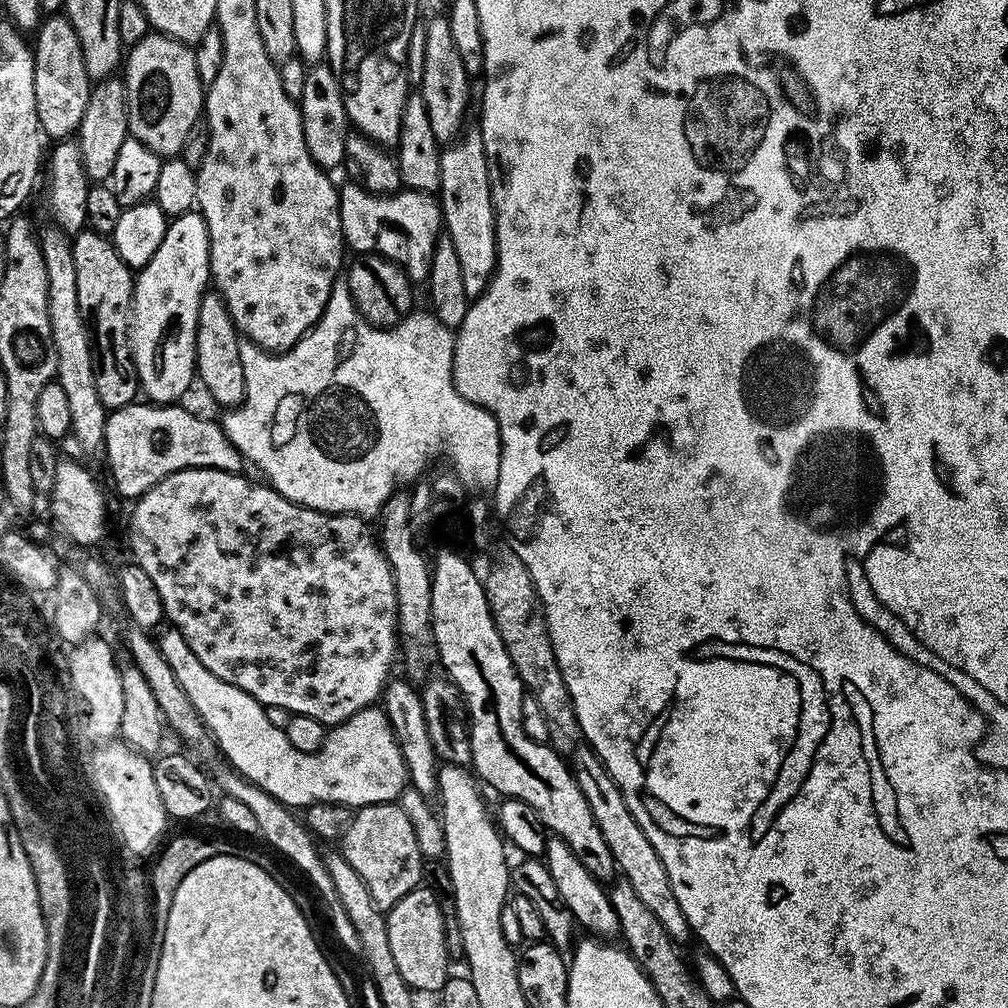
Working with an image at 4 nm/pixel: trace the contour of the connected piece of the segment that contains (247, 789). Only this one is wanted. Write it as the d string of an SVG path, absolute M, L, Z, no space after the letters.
M227 770L218 780L218 788L224 796L238 798L250 810L254 810L254 818L258 821L258 833L276 852L281 852L298 871L304 872L304 876L320 891L324 904L328 907L328 920L332 923L332 932L336 940L348 952L354 954L360 952L358 934L354 931L354 925L350 918L346 918L346 910L342 910L342 902L338 902L338 894L334 894L334 882L330 882L330 874L326 874L326 866L320 857L321 849L316 848L317 841L308 831L303 819L293 809L288 808L282 802L278 802L266 790L262 790L256 784L251 784L244 776L235 770Z

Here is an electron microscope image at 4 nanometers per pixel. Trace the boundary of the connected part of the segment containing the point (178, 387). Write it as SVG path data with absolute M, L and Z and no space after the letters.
M193 210L181 216L171 217L166 234L162 238L162 246L154 250L154 258L146 262L144 268L139 269L134 276L134 299L132 302L132 319L130 321L130 343L132 345L132 360L136 364L136 377L140 380L140 387L143 395L153 404L174 404L183 401L183 396L187 394L188 387L192 380L197 379L196 374L196 331L198 330L198 306L202 302L204 293L210 284L210 269L208 267L208 231L206 222L199 211Z

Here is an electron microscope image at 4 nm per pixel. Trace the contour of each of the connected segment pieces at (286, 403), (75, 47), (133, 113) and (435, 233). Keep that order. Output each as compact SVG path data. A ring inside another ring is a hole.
M340 278L332 287L326 310L320 321L293 348L277 354L263 351L257 344L244 342L241 343L240 353L242 354L242 370L248 376L248 383L244 391L244 403L231 409L225 415L228 417L222 420L224 433L228 435L232 445L244 455L245 461L249 465L257 464L264 471L263 479L277 492L281 492L290 502L300 504L304 508L312 508L315 512L351 514L365 518L379 517L384 511L384 504L391 499L397 489L419 481L423 477L420 475L423 474L424 467L431 460L438 459L440 451L444 451L445 458L450 462L448 464L451 465L465 486L477 484L480 488L495 489L500 469L498 422L485 408L474 402L466 402L466 398L462 398L462 394L458 394L452 377L456 338L453 329L438 322L438 318L432 315L431 311L419 312L416 310L394 328L377 328L358 311L348 289L347 279Z
M49 15L34 36L34 98L40 130L49 141L67 140L79 133L92 85L86 74L86 62L82 62L82 46L78 34L74 34L74 26L67 15Z
M150 34L127 53L122 79L128 92L130 135L162 158L183 153L190 130L206 108L206 88L198 78L195 51L171 36Z
M351 182L341 183L340 221L345 245L356 254L375 254L399 264L409 281L427 281L436 241L442 235L440 201L426 192L401 190L390 196L375 196Z

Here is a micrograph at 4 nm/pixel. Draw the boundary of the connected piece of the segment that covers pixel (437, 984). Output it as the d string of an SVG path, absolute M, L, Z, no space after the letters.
M421 886L410 890L410 894L398 898L398 902L394 902L394 906L387 909L384 917L386 934L390 938L390 950L394 953L394 962L398 966L398 974L402 974L402 978L408 987L416 994L420 994L420 992L439 994L450 975L450 969L448 969L450 961L446 950L445 914L440 909L440 902L441 897L439 895L435 896L427 886Z

